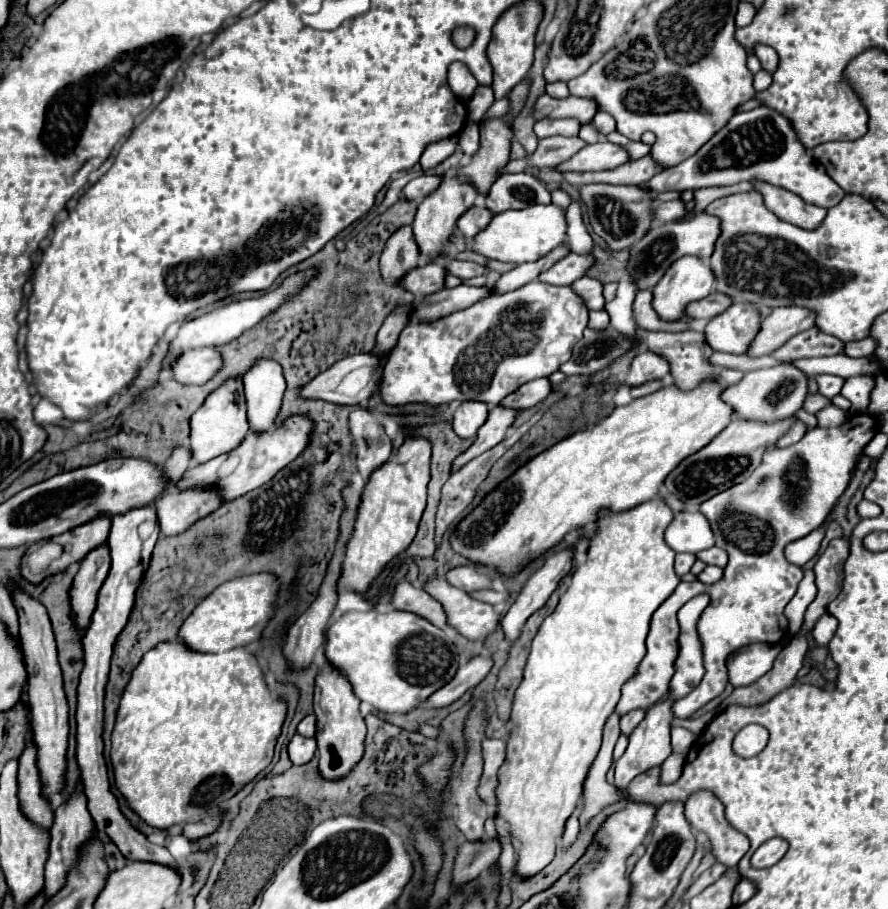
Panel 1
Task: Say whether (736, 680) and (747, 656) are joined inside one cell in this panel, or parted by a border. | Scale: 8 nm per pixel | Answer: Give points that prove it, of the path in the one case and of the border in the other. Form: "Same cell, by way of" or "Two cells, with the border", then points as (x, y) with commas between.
Same cell, by way of (741, 668)

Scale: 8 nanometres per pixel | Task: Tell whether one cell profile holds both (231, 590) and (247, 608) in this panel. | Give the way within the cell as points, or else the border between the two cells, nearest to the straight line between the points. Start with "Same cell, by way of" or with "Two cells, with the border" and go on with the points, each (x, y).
Same cell, by way of (249, 597)

